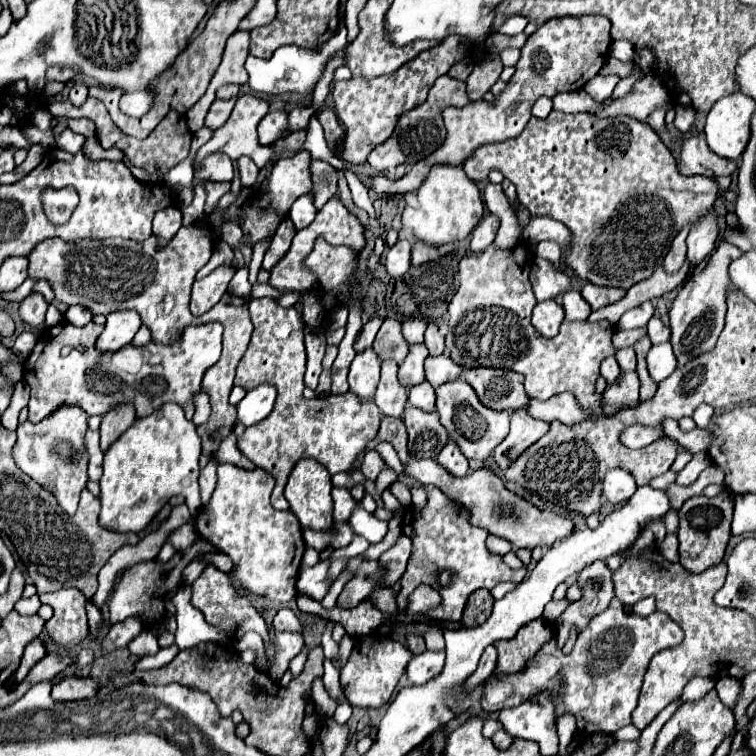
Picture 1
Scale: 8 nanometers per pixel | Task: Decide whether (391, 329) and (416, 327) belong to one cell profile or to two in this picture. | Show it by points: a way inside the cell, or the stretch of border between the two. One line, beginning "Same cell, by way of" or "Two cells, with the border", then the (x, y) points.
Two cells, with the border (403, 321), (403, 337), (410, 346)

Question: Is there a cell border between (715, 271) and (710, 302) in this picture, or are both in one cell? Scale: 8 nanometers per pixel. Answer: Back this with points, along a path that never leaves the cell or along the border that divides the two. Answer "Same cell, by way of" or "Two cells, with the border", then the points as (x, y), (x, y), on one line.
Same cell, by way of (711, 300)

